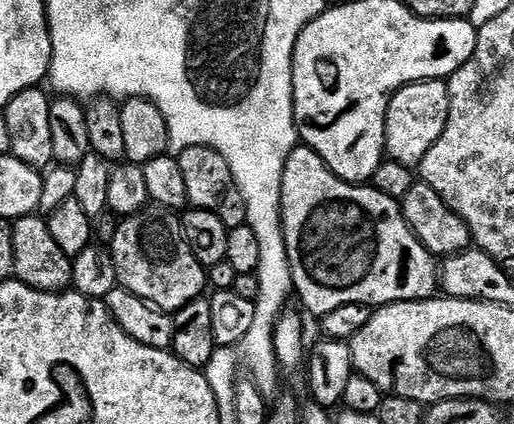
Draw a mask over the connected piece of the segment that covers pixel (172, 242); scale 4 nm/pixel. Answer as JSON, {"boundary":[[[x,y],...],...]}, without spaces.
{"boundary":[[[147,205],[143,211],[127,215],[119,223],[122,224],[114,231],[114,244],[109,244],[108,250],[114,256],[121,286],[127,287],[136,293],[136,297],[148,301],[153,307],[171,313],[204,295],[208,287],[207,268],[196,261],[175,212]]]}

